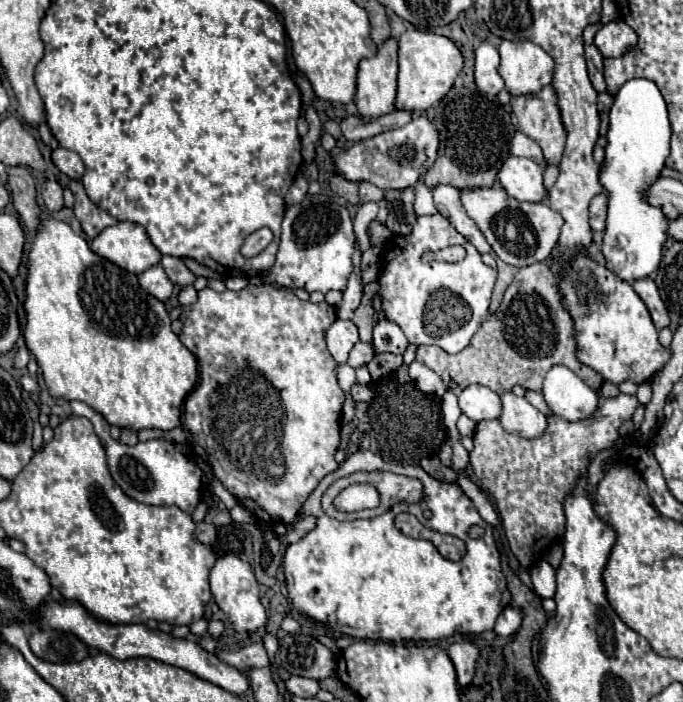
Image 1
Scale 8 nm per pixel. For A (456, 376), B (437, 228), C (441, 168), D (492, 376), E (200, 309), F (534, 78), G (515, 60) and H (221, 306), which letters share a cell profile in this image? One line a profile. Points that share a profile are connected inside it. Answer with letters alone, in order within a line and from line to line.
A D
B
C
E H
F G

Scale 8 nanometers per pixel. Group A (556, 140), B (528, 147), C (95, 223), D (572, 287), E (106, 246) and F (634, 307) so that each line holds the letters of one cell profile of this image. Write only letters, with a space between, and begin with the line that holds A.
A
B
C
D F
E

